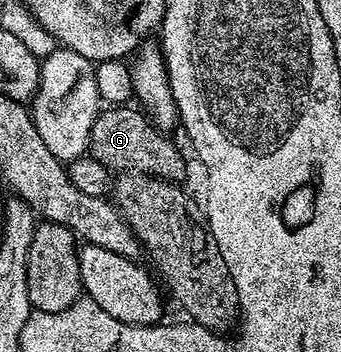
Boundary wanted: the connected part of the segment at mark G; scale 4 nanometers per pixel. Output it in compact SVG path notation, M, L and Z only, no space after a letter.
M113 105L100 110L91 127L88 156L121 175L162 177L164 181L180 182L185 173L185 157L177 150L168 132L162 131L140 108Z

